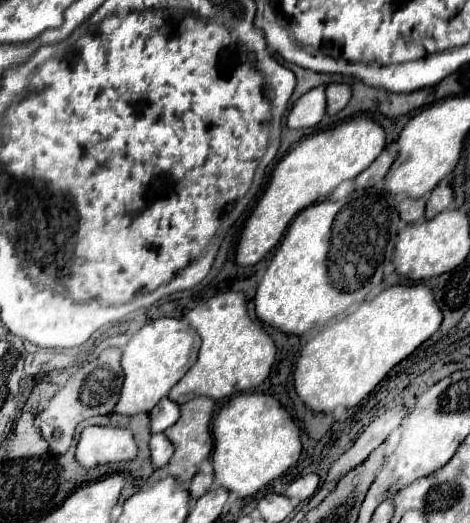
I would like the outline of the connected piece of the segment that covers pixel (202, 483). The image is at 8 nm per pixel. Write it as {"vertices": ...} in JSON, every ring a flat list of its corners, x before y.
{"vertices":[[198,472,198,474,192,478,192,482,190,482,190,494,192,494,192,498,196,500,196,498,204,496,204,494,210,490,212,482,214,482,214,474,212,474,212,472,208,472,208,474]]}

